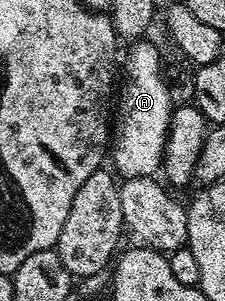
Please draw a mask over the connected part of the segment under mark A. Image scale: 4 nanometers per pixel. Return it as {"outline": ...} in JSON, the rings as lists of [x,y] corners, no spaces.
{"outline":[[[135,41],[130,44],[131,52],[127,55],[127,64],[121,67],[121,82],[117,87],[117,103],[119,112],[113,115],[113,134],[109,140],[109,159],[115,162],[114,170],[123,179],[133,177],[151,177],[162,168],[164,154],[167,150],[167,133],[170,129],[171,112],[173,110],[173,91],[167,88],[167,79],[163,76],[163,59],[159,51],[151,43]]]}

